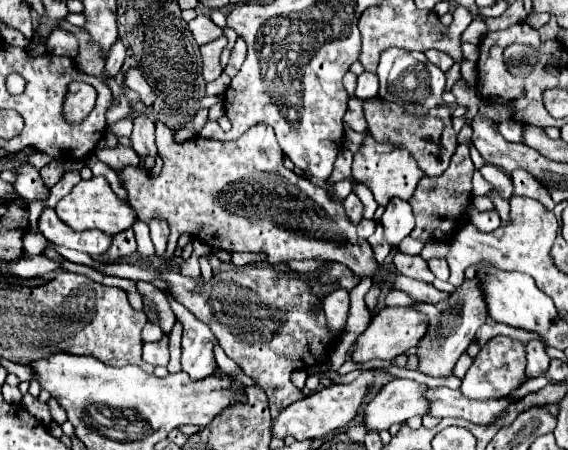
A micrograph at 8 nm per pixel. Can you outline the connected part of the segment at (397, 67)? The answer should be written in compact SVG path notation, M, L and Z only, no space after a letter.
M400 48L384 50L380 64L378 64L378 78L380 78L378 96L382 100L390 100L390 102L404 106L410 114L420 116L426 110L442 104L446 76L438 66L428 62L428 58L422 52L408 52L408 50L400 50Z

